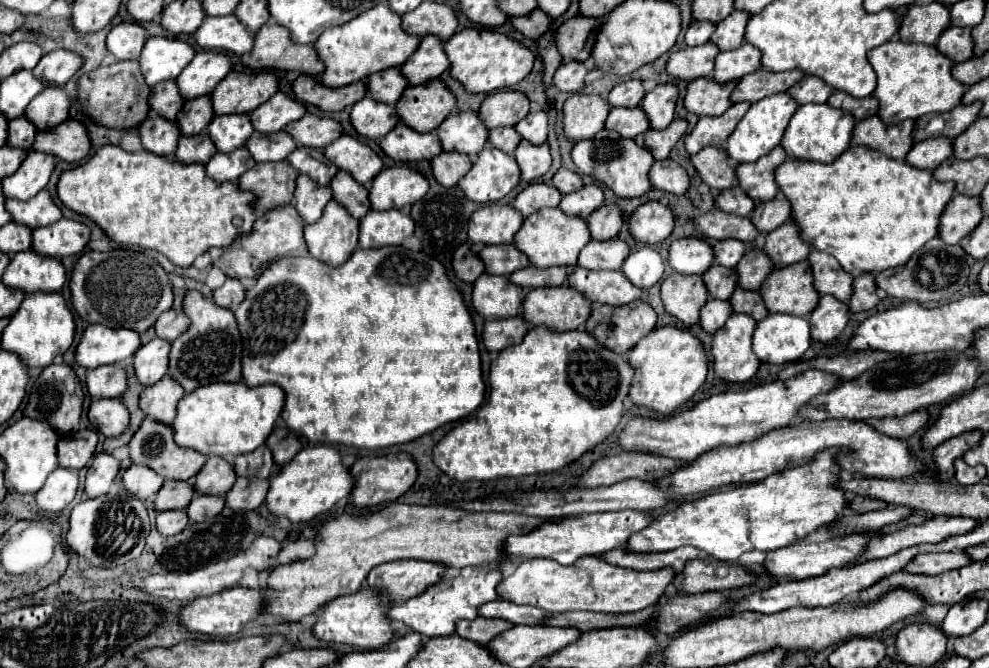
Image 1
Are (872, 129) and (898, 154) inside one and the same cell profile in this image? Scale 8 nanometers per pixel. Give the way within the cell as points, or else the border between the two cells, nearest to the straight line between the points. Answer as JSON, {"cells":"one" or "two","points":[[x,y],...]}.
{"cells":"one","points":[[885,145]]}

